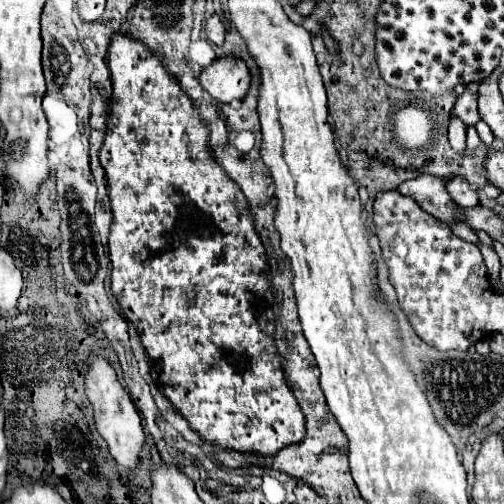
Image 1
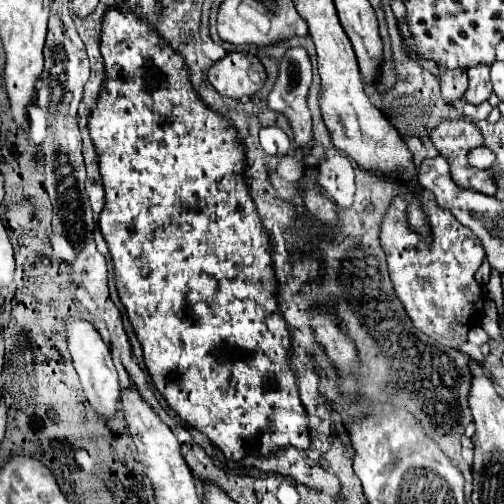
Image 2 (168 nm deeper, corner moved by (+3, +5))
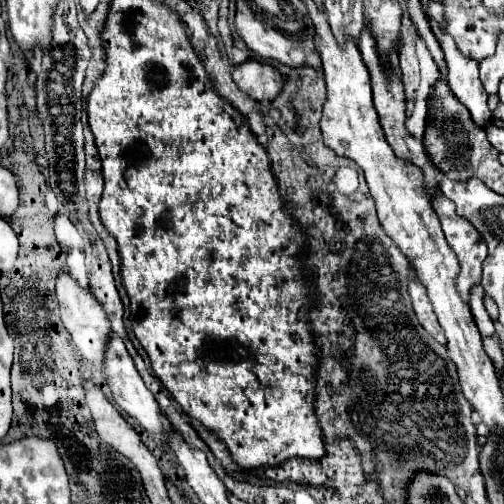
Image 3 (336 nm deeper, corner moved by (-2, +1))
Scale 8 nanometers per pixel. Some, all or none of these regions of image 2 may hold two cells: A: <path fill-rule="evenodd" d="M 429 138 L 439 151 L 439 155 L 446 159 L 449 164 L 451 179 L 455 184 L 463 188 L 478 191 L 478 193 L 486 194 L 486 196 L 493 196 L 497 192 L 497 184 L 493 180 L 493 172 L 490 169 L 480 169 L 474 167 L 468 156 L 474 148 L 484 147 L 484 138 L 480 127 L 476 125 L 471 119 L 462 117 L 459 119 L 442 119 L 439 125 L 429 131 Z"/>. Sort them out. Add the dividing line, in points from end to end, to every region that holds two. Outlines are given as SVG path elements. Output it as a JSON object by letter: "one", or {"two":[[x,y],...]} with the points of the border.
{"A":"one"}

